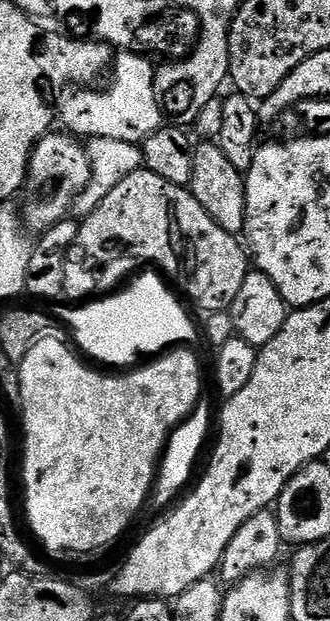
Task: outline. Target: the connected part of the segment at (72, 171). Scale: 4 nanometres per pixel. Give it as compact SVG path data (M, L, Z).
M52 131L35 145L31 151L31 160L27 163L27 178L21 189L22 223L32 233L42 234L57 222L68 219L75 200L83 193L85 186L89 186L90 181L91 163L86 147L66 131Z

